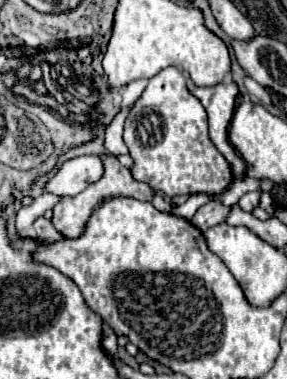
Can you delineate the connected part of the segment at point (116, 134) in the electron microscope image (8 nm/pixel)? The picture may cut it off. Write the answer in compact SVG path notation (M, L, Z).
M122 108L116 118L112 120L112 124L106 128L106 150L114 156L122 156L122 154L128 154L126 150L126 144L122 140L122 126L124 126L124 118L128 114L128 108Z

